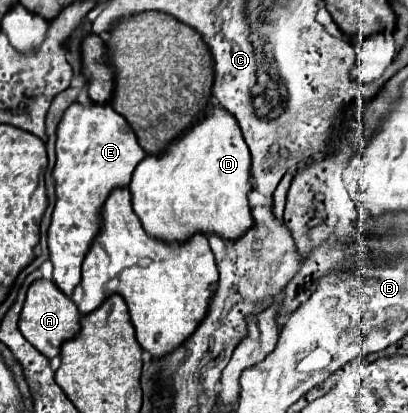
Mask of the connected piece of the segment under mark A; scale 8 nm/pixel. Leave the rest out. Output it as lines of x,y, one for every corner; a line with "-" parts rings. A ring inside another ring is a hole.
39,279
27,291
27,299
19,319
19,329
39,353
43,353
47,359
53,359
59,357
61,345
79,333
79,319
81,317
77,305
67,295
63,295
53,281

